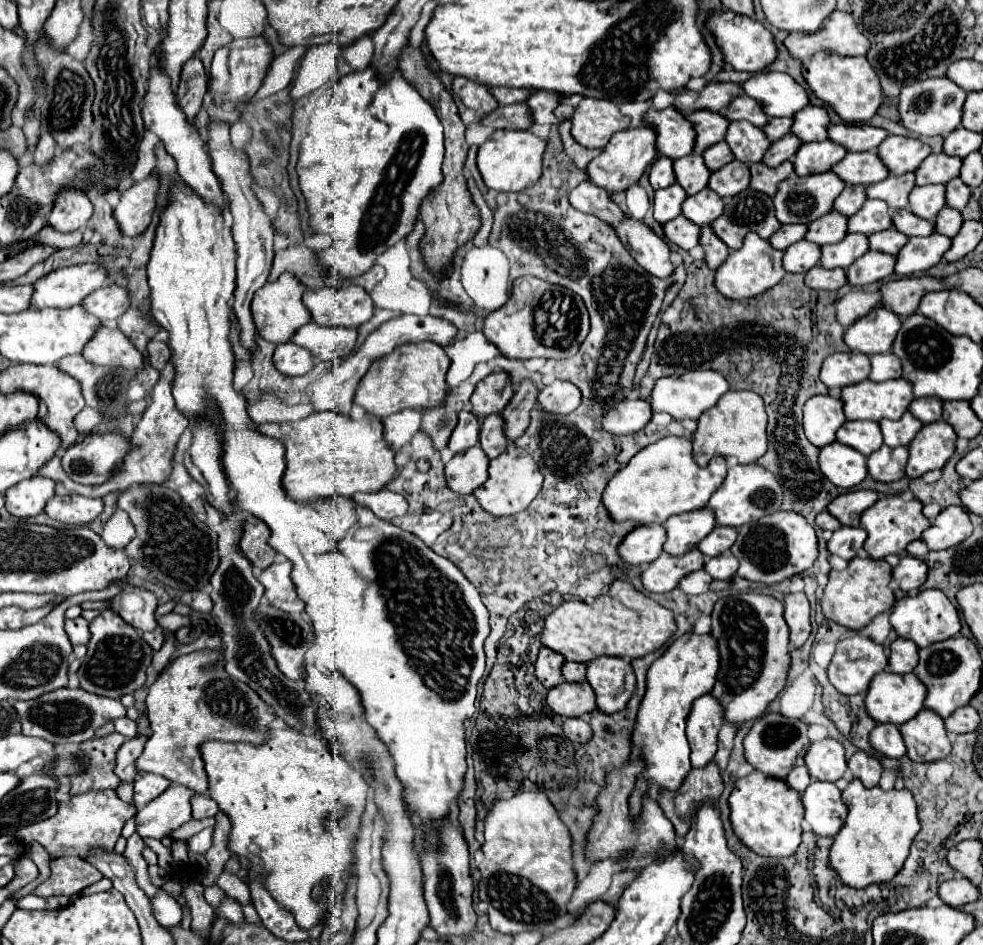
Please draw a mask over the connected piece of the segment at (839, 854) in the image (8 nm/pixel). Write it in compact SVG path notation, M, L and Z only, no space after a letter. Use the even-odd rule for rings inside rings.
M853 779L843 791L843 801L849 807L849 815L843 829L835 835L829 853L829 867L837 873L841 883L851 889L865 889L875 883L891 881L901 871L909 847L921 829L911 791L867 789L859 779Z

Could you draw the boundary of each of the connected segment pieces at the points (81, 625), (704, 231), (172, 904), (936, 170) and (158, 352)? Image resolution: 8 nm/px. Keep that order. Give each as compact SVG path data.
M77 617L73 621L65 621L65 631L67 631L73 645L87 645L91 639L89 623L83 617Z
M701 227L701 241L699 243L707 253L705 261L711 269L717 269L729 255L729 247L709 227Z
M161 891L157 897L153 897L153 899L151 899L151 905L153 905L155 919L157 919L163 927L171 929L173 925L179 925L179 923L181 923L181 907L179 907L179 903L177 903L171 895L167 895L165 891Z
M931 153L923 165L915 171L915 183L917 185L929 185L929 183L949 183L951 179L959 177L961 159L949 157L947 153Z
M149 341L147 351L149 351L149 361L151 361L151 365L153 365L157 371L161 371L161 369L169 363L169 347L167 347L167 343Z

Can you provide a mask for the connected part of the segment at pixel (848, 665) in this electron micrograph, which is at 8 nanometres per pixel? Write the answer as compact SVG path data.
M853 635L837 643L827 673L839 693L855 695L867 691L871 679L885 667L887 657L883 645L877 645L863 635Z

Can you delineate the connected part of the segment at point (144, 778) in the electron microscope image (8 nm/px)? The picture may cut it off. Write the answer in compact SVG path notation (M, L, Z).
M141 773L139 779L135 781L135 805L147 805L149 801L157 799L167 787L171 785L171 781L165 781L165 777L155 775L155 773Z

